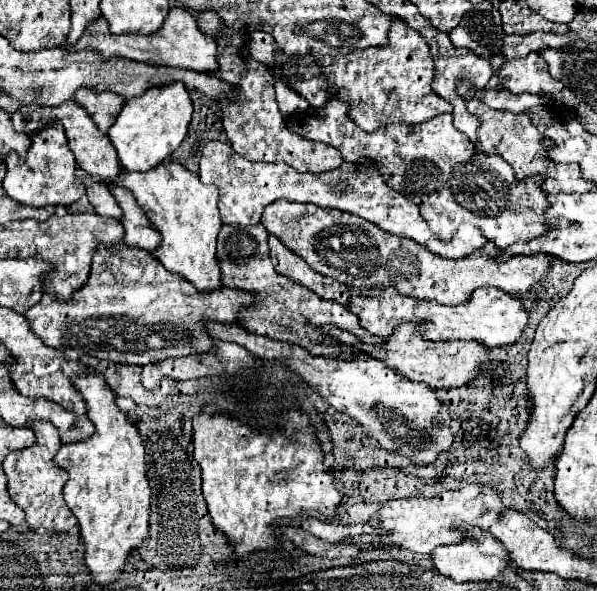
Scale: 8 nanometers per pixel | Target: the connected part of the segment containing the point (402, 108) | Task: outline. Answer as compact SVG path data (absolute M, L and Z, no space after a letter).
M400 20L394 22L388 36L388 46L374 46L336 58L324 56L318 60L318 66L328 80L330 98L346 102L350 118L368 132L394 122L420 124L440 112L452 112L452 106L446 100L430 92L434 62L428 54L426 40Z

